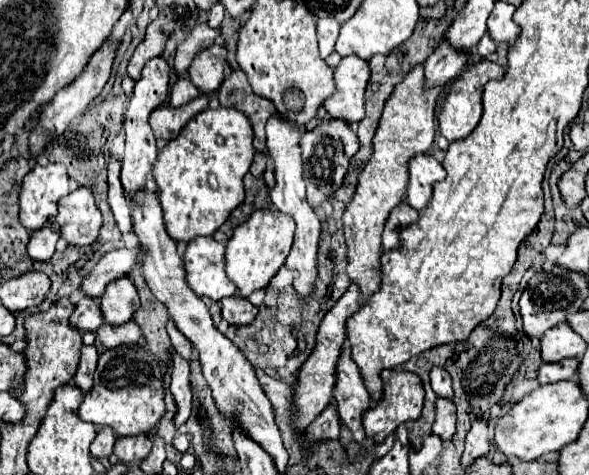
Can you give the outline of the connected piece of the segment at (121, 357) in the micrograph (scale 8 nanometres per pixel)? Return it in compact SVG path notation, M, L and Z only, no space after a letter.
M121 345L115 349L105 349L99 355L99 365L95 369L95 385L85 395L85 401L79 407L79 417L83 421L101 425L95 441L91 443L91 455L95 459L109 457L113 453L117 435L119 437L145 435L153 427L157 427L165 413L163 397L165 397L165 389L163 389L161 365L147 349L137 345Z

